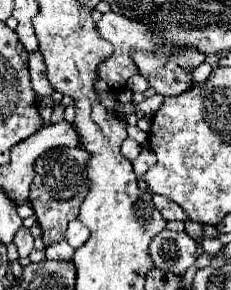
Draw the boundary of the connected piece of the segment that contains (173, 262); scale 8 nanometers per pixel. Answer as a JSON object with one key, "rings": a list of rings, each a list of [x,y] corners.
{"rings":[[[164,229],[152,239],[150,255],[156,267],[170,273],[184,273],[198,259],[194,239],[186,233],[174,233],[170,229]]]}

